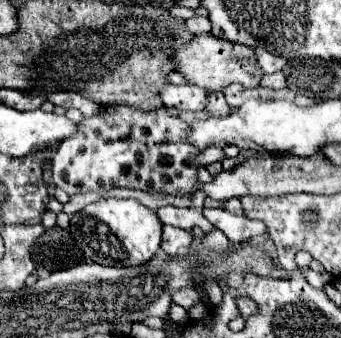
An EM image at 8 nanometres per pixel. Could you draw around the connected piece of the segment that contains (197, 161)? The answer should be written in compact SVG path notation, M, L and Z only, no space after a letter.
M209 147L205 149L203 153L199 154L192 162L193 165L206 166L206 164L211 164L216 161L222 161L227 158L222 149L217 147Z

